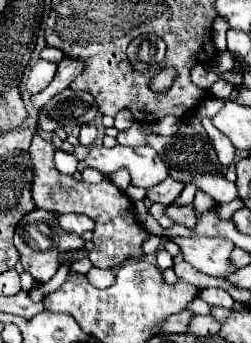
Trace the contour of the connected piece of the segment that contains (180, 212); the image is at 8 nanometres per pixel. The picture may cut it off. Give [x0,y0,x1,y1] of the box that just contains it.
[166,205,196,227]

